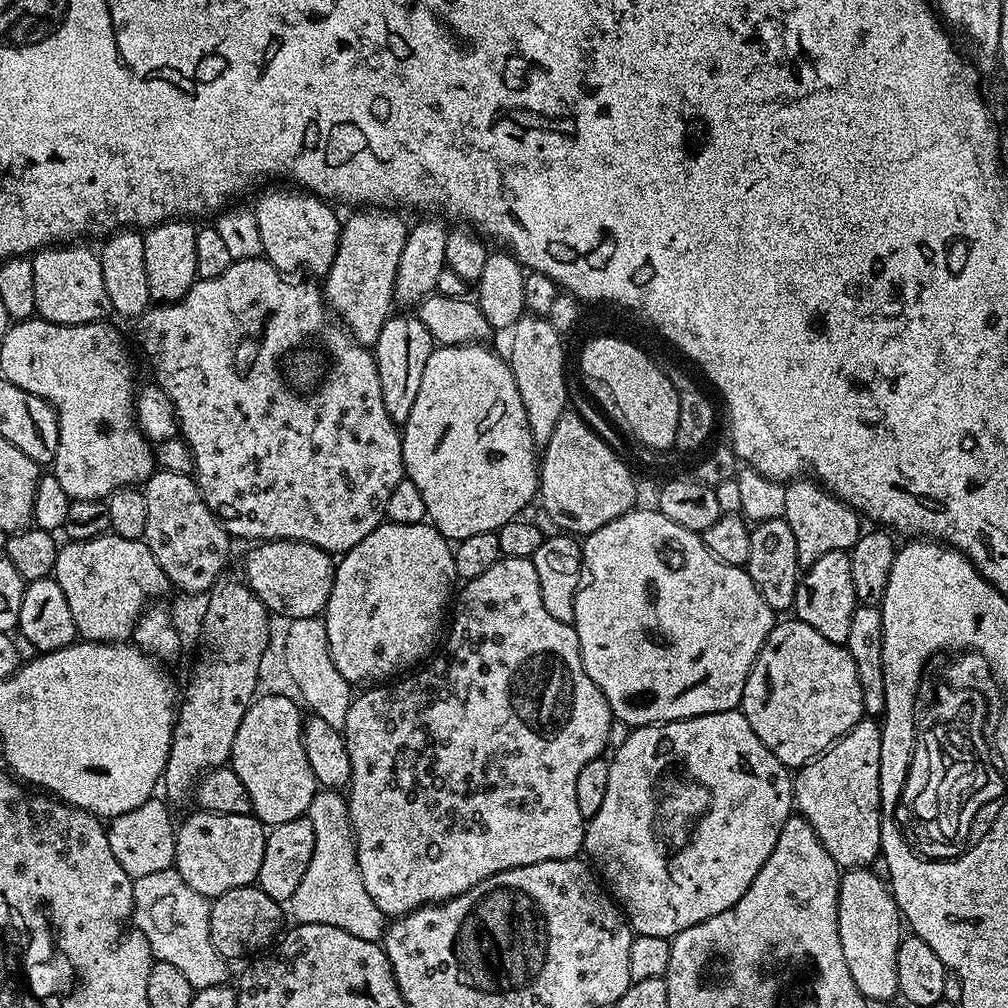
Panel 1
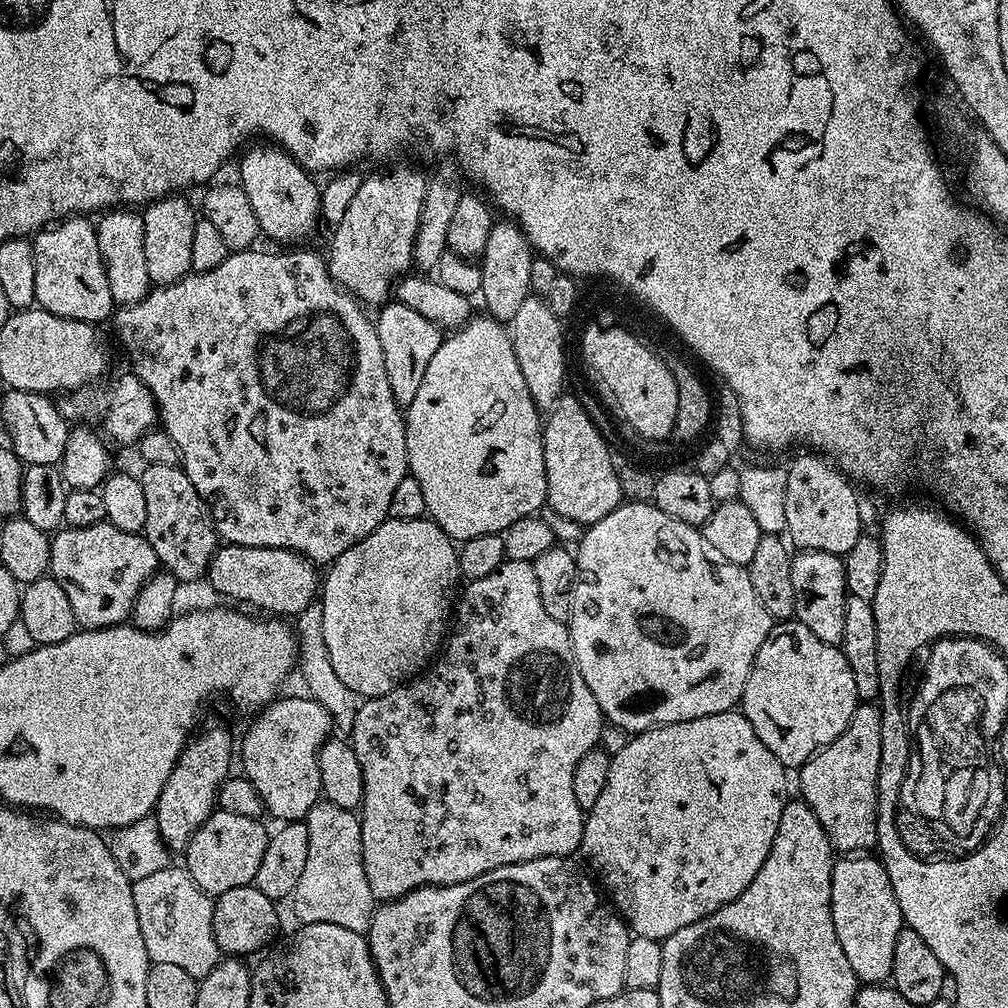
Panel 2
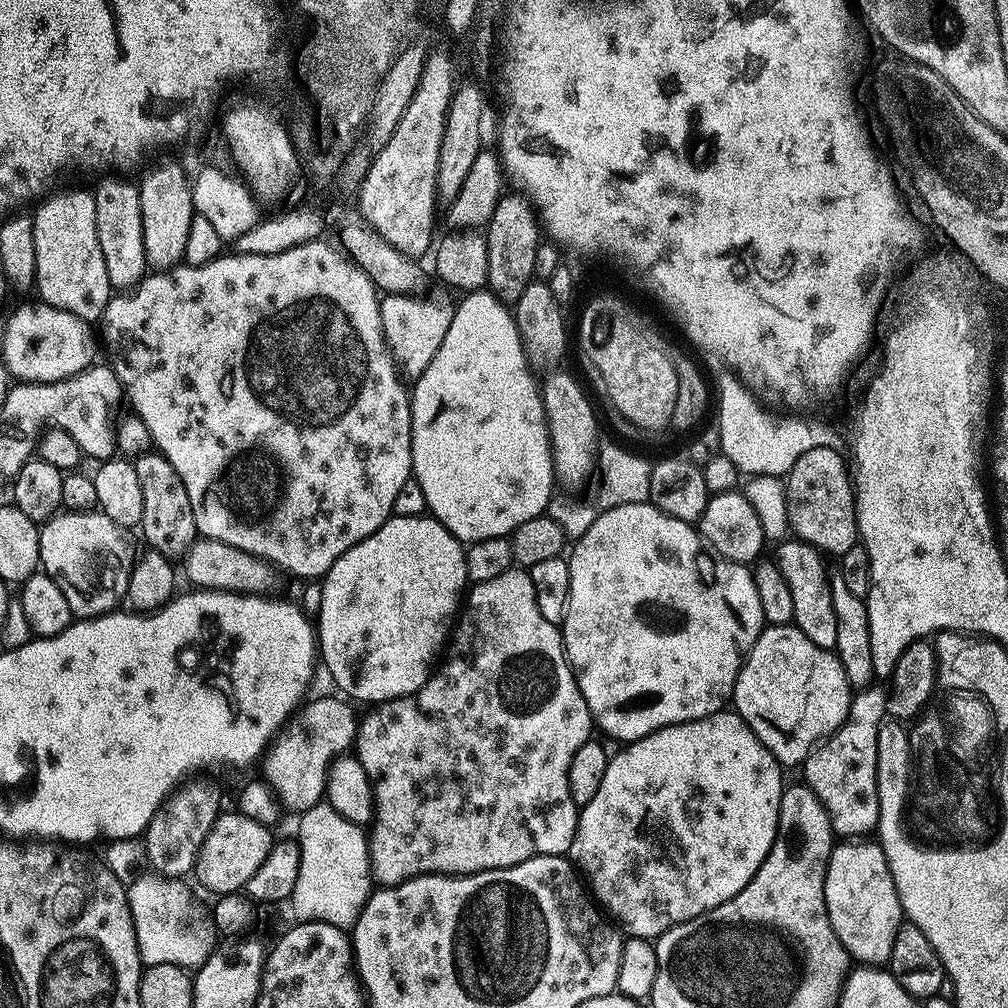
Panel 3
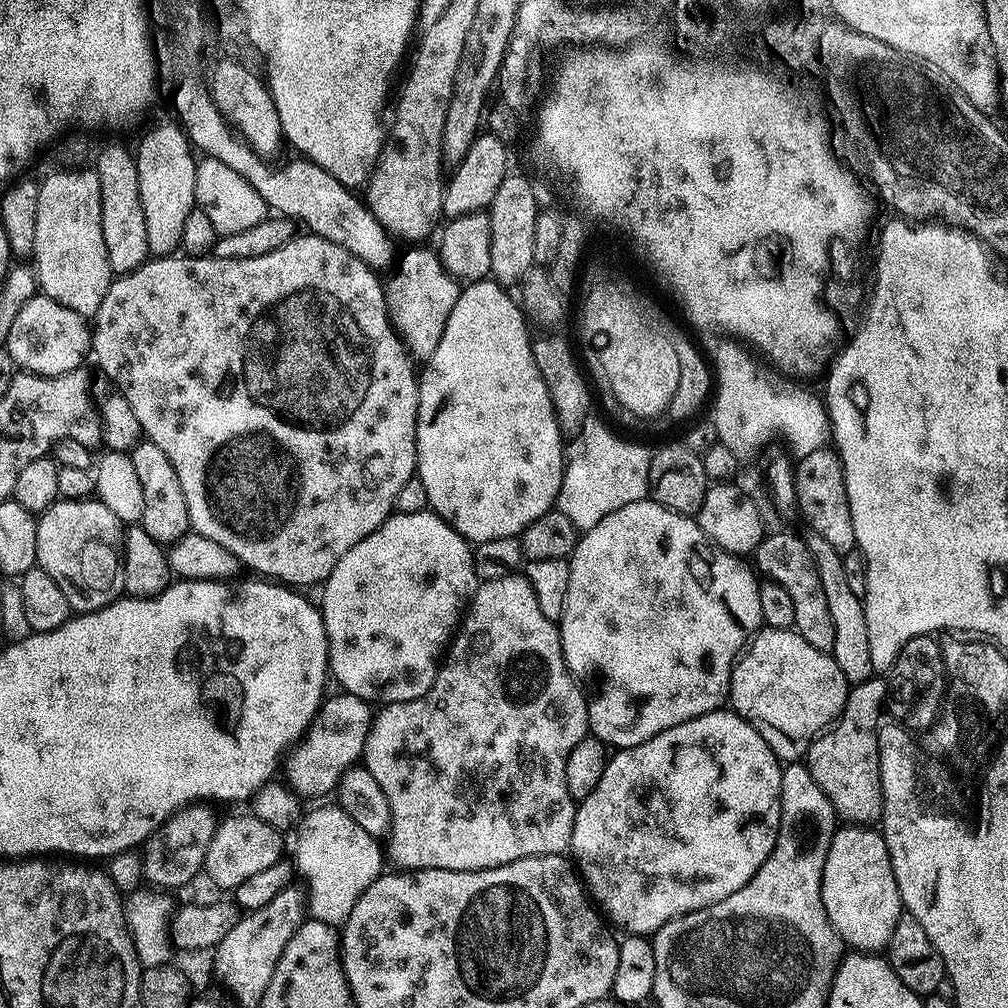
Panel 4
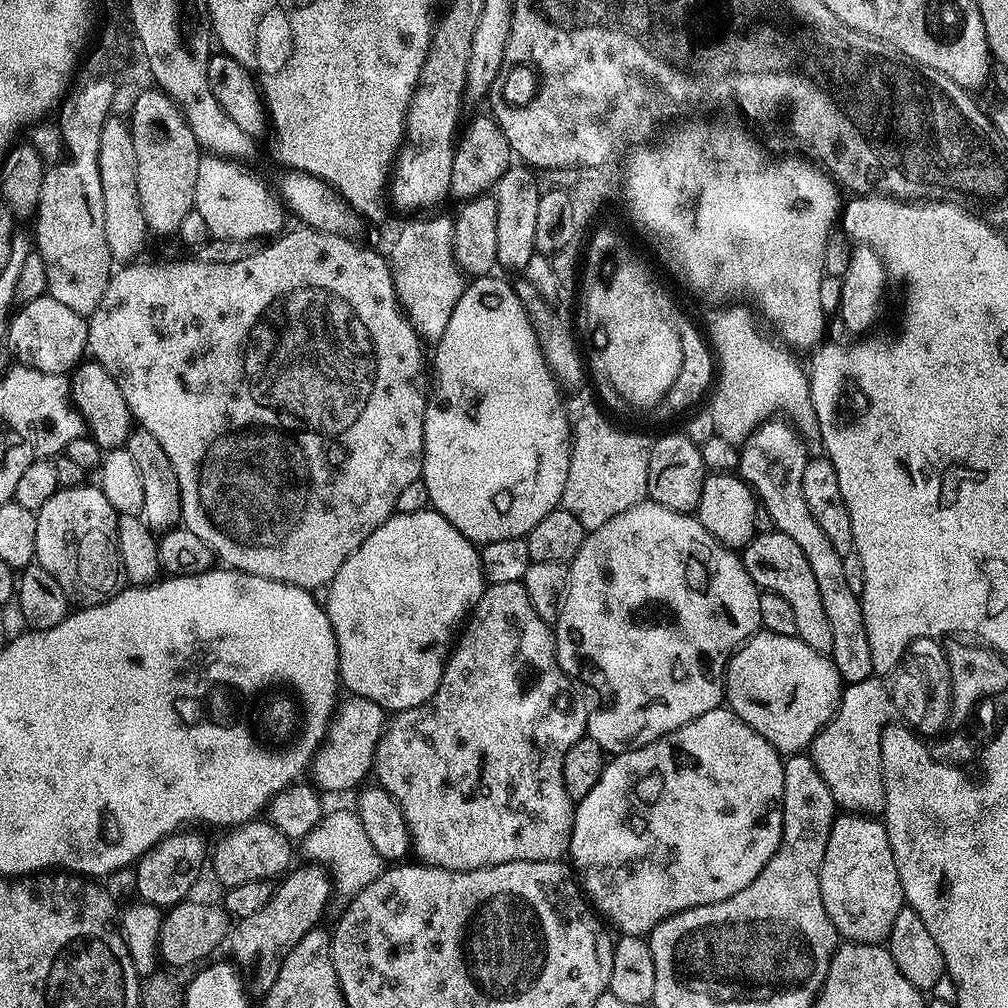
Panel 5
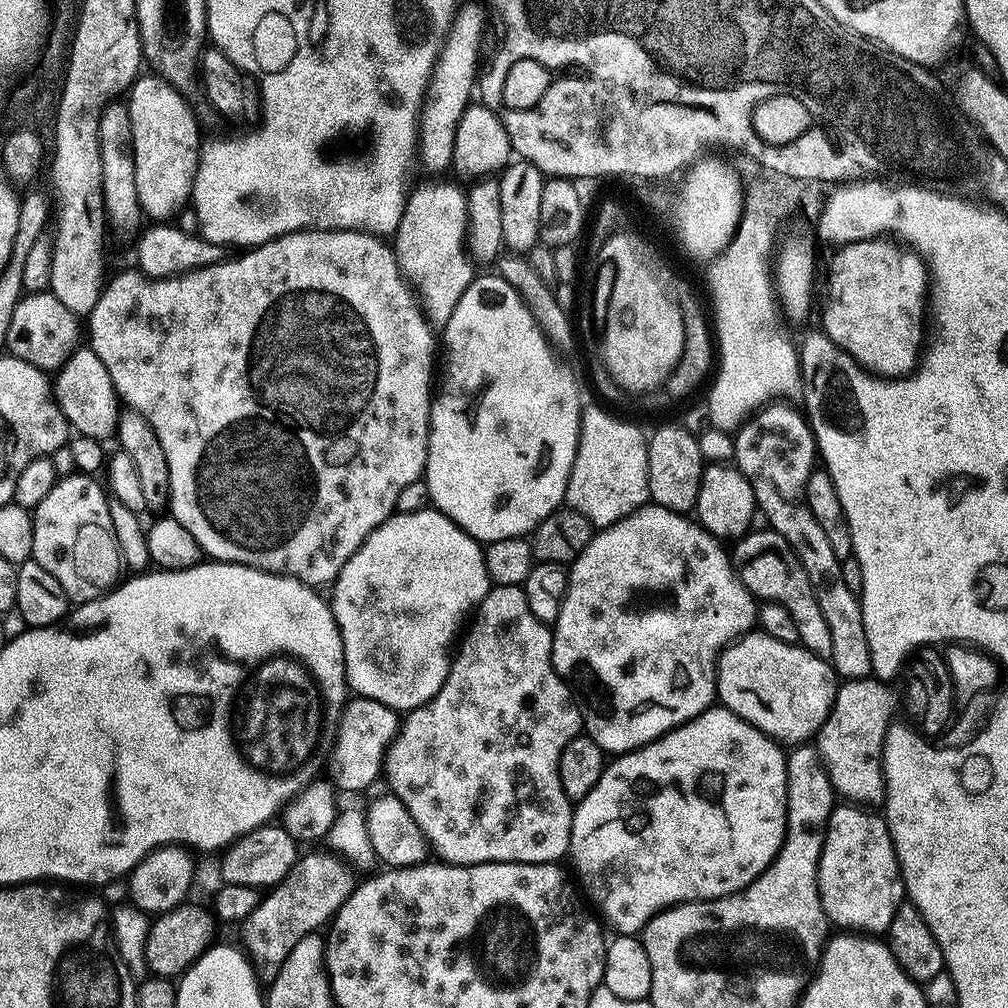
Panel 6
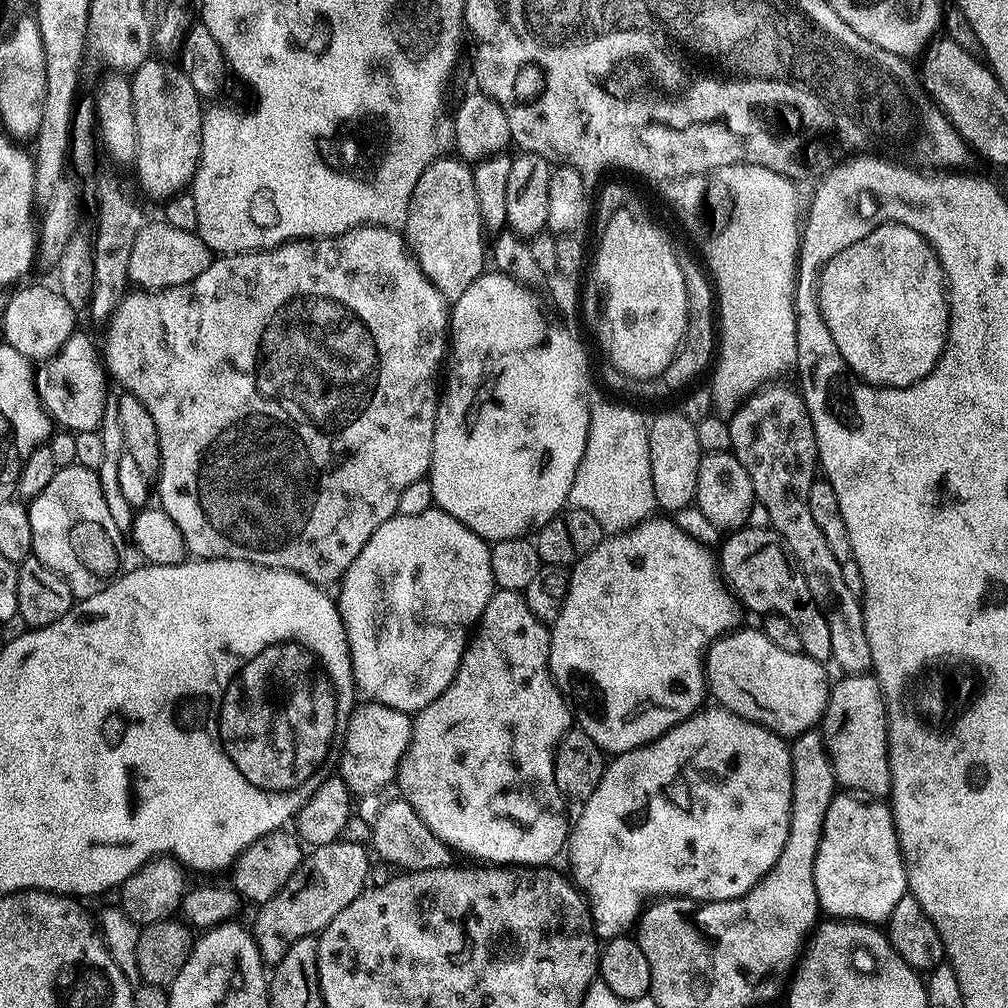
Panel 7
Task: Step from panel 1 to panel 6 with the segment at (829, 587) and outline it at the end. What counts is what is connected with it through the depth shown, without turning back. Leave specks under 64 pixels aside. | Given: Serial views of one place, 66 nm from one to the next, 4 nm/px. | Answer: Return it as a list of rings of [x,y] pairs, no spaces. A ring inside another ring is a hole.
[[[771,530],[756,531],[749,531],[748,535],[741,536],[734,544],[734,564],[740,573],[740,580],[752,591],[753,596],[761,601],[778,602],[786,606],[790,614],[794,614],[803,647],[815,656],[831,657],[830,626],[826,626],[826,618],[822,618],[822,606],[818,606],[816,590],[812,587],[799,556],[788,545],[786,538],[782,538],[782,534]]]

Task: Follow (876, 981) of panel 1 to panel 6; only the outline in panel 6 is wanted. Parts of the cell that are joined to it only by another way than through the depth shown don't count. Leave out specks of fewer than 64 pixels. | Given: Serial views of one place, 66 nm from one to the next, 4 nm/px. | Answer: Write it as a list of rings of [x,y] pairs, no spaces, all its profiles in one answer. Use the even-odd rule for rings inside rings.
[[[841,806],[833,807],[830,818],[828,819],[828,833],[824,839],[822,846],[822,854],[820,855],[820,869],[816,877],[818,878],[818,886],[820,887],[820,901],[824,907],[824,912],[827,914],[829,921],[833,925],[836,924],[837,929],[847,930],[852,934],[884,934],[887,933],[890,922],[894,918],[894,914],[898,910],[898,906],[905,903],[906,893],[904,891],[904,879],[900,876],[900,867],[896,861],[896,851],[892,845],[892,839],[888,833],[888,822],[884,819],[883,815],[874,813],[872,810],[865,810],[860,806],[844,806],[848,808],[840,808]]]

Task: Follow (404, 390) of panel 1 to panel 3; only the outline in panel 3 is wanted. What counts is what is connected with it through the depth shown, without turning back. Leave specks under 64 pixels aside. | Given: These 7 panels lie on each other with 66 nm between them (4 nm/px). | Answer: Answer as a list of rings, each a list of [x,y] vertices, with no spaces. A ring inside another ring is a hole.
[[[385,295],[380,301],[384,343],[401,377],[408,382],[415,382],[424,373],[426,366],[430,366],[430,358],[438,354],[438,346],[442,346],[442,338],[446,338],[446,330],[450,330],[453,305],[439,304],[436,300],[428,299]]]

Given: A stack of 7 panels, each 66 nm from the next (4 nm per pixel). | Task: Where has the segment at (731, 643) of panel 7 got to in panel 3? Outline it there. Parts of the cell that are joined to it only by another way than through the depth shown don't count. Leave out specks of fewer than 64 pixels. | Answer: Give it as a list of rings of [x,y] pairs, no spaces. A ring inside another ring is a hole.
[[[795,623],[765,627],[736,679],[734,711],[758,734],[781,766],[803,765],[817,744],[844,725],[854,695],[835,651],[814,646]]]

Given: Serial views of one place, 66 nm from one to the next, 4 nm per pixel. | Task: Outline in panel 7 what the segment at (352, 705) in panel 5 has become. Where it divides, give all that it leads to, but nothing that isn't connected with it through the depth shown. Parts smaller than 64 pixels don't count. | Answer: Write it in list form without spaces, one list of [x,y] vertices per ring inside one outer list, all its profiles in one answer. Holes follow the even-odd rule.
[[[360,702],[353,707],[342,732],[344,749],[340,752],[338,769],[340,779],[353,797],[368,796],[395,781],[396,770],[405,749],[408,748],[411,732],[412,720],[407,712],[399,712],[375,702]]]

